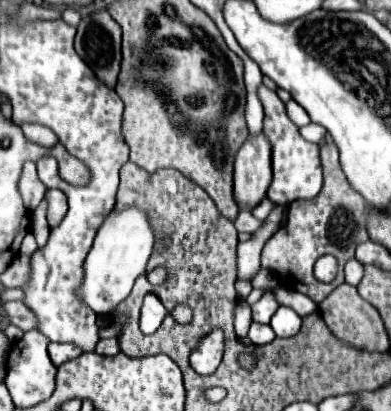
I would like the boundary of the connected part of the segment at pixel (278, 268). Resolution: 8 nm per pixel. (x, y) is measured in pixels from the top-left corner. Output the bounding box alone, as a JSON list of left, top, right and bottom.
[262,143,370,303]

